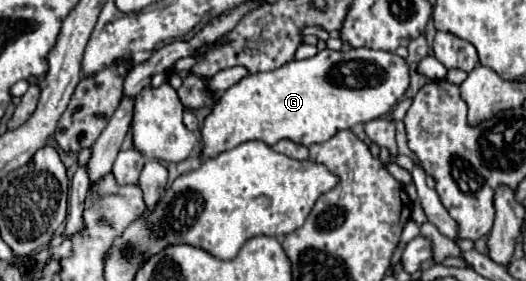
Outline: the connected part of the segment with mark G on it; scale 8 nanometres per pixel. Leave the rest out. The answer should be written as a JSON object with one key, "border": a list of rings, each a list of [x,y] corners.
{"border":[[[324,49],[312,59],[290,61],[282,65],[278,71],[266,71],[258,75],[248,75],[240,79],[234,87],[226,89],[212,105],[212,111],[204,119],[202,125],[202,153],[200,157],[214,157],[222,151],[234,149],[236,145],[252,139],[260,139],[266,145],[274,145],[280,139],[290,139],[300,145],[324,143],[332,135],[342,129],[352,129],[358,123],[368,123],[386,115],[394,103],[404,95],[408,87],[408,65],[402,57],[390,51],[374,51],[374,49],[350,49],[350,51],[330,51]]]}

